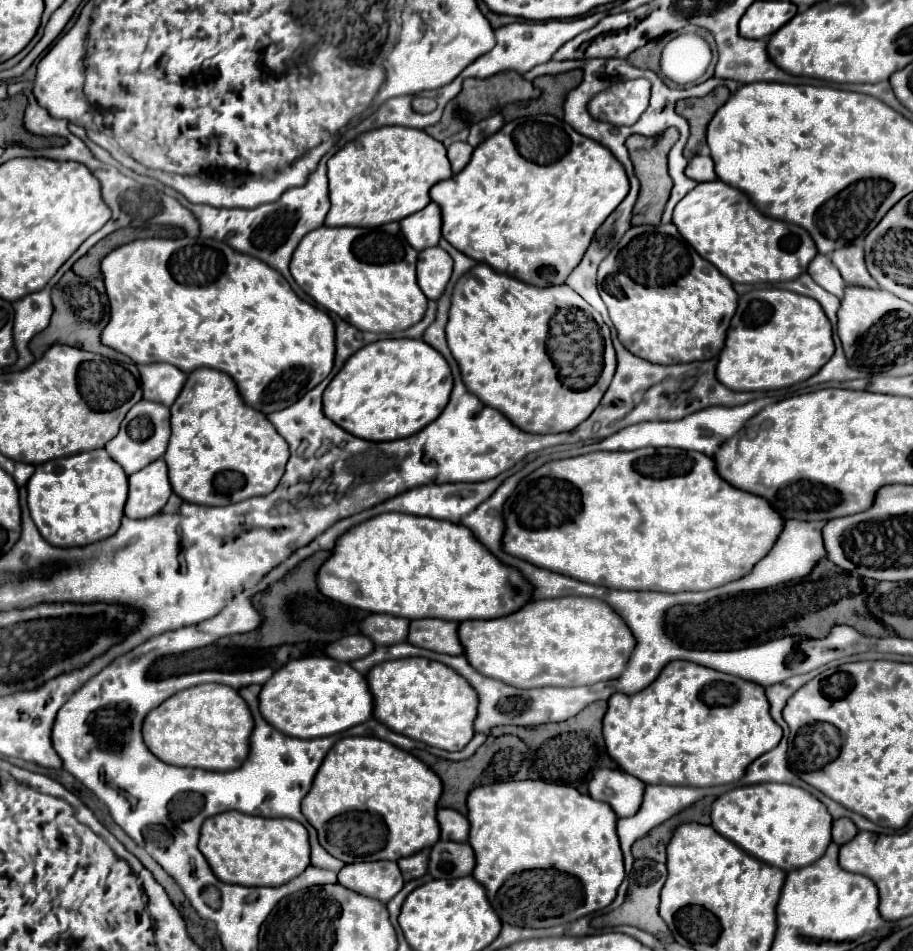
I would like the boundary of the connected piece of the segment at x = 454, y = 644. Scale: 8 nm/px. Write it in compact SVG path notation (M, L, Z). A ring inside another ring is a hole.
M416 619L416 621L410 621L410 631L406 641L436 653L462 655L462 645L458 641L456 629L458 629L458 623L454 621Z

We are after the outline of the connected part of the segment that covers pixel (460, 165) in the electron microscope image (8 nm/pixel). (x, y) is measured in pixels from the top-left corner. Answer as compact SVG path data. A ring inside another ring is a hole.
M452 143L448 147L448 159L450 159L450 165L452 165L454 175L460 173L468 165L468 161L472 157L472 151L474 149L468 143Z

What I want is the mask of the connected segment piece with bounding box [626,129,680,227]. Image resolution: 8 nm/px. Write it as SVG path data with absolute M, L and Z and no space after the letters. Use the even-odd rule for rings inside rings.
M668 129L664 131L660 137L640 137L640 135L632 135L626 139L626 147L630 153L630 159L634 163L634 173L640 181L640 195L638 201L634 205L632 211L632 227L636 225L658 225L664 205L670 197L670 189L672 189L672 179L668 177L668 151L672 149L672 145L678 141L678 131L676 129Z

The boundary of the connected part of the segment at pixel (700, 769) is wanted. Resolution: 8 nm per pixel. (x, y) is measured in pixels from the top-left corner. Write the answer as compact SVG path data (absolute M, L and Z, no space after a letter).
M670 661L658 679L634 695L614 693L604 715L604 739L610 757L630 775L646 785L726 785L738 781L746 767L762 753L774 749L782 739L782 729L770 717L764 689L740 677L732 677L710 667L688 661Z

